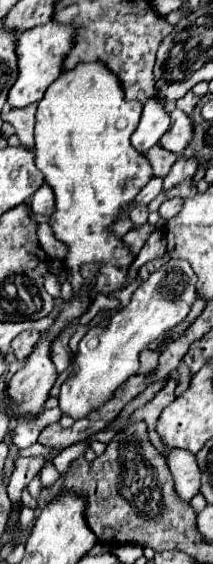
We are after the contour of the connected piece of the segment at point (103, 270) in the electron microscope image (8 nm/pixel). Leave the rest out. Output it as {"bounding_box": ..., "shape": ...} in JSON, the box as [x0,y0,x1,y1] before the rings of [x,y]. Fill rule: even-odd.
{"bounding_box":[35,63,153,295],"shape":[[[81,63],[73,71],[63,73],[49,85],[49,91],[45,91],[45,97],[39,101],[35,113],[35,165],[55,193],[55,211],[49,217],[49,225],[55,237],[67,245],[65,271],[73,293],[79,293],[83,287],[81,267],[85,263],[99,265],[95,281],[89,287],[89,295],[109,295],[123,289],[127,283],[127,273],[135,255],[129,251],[123,239],[111,233],[111,225],[153,177],[149,161],[129,143],[131,131],[139,123],[141,109],[143,103],[125,101],[121,83],[117,83],[117,77],[111,71],[105,71],[103,63]]]}

